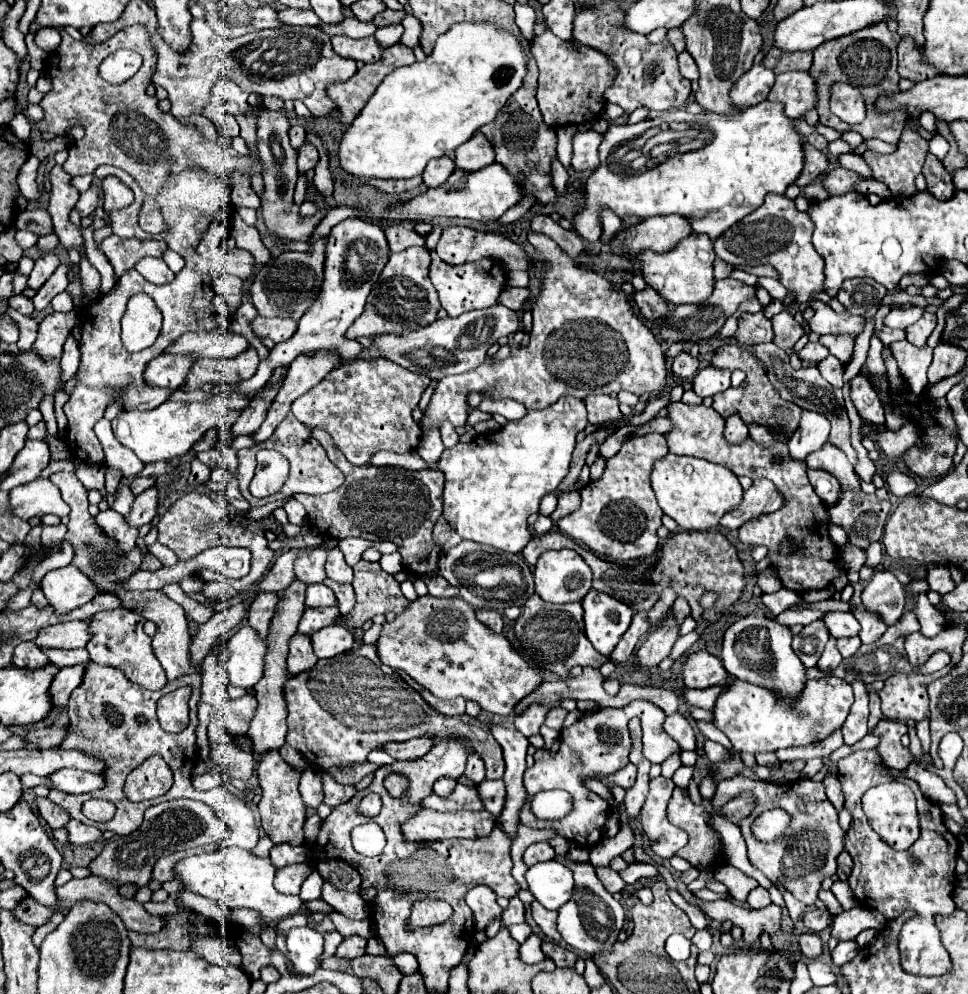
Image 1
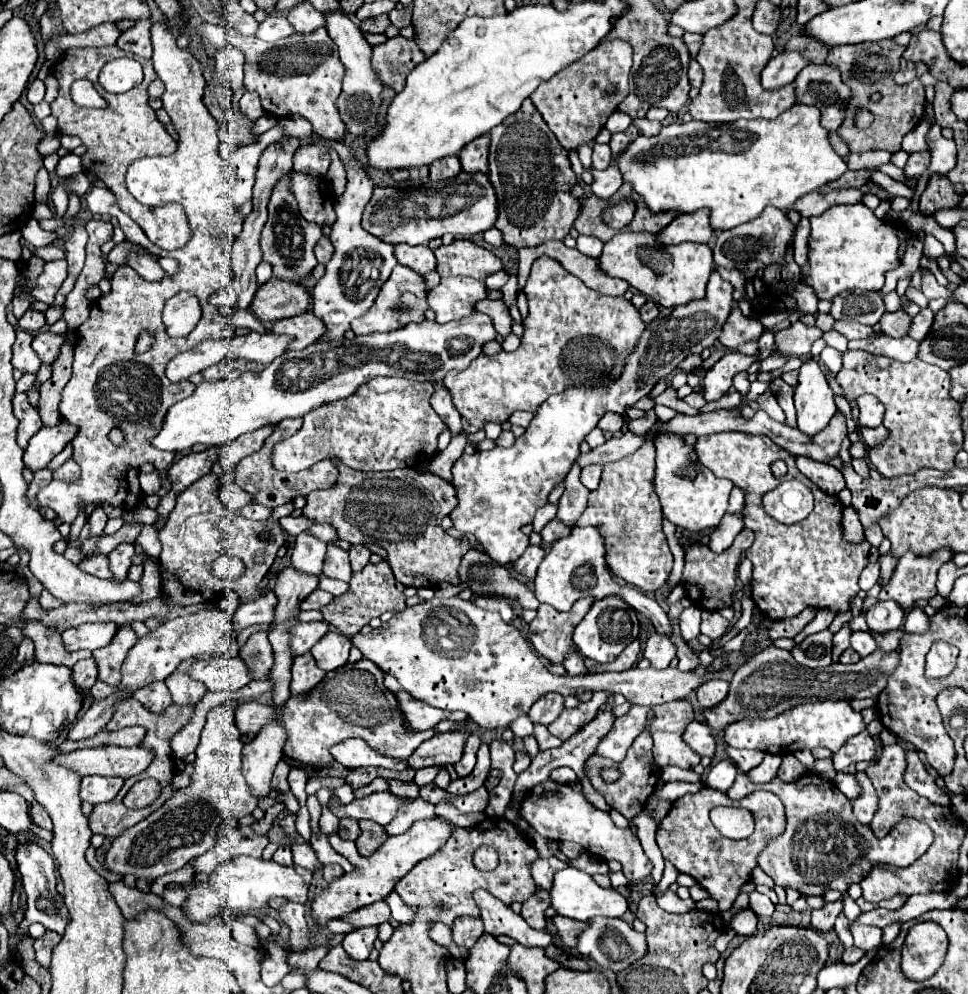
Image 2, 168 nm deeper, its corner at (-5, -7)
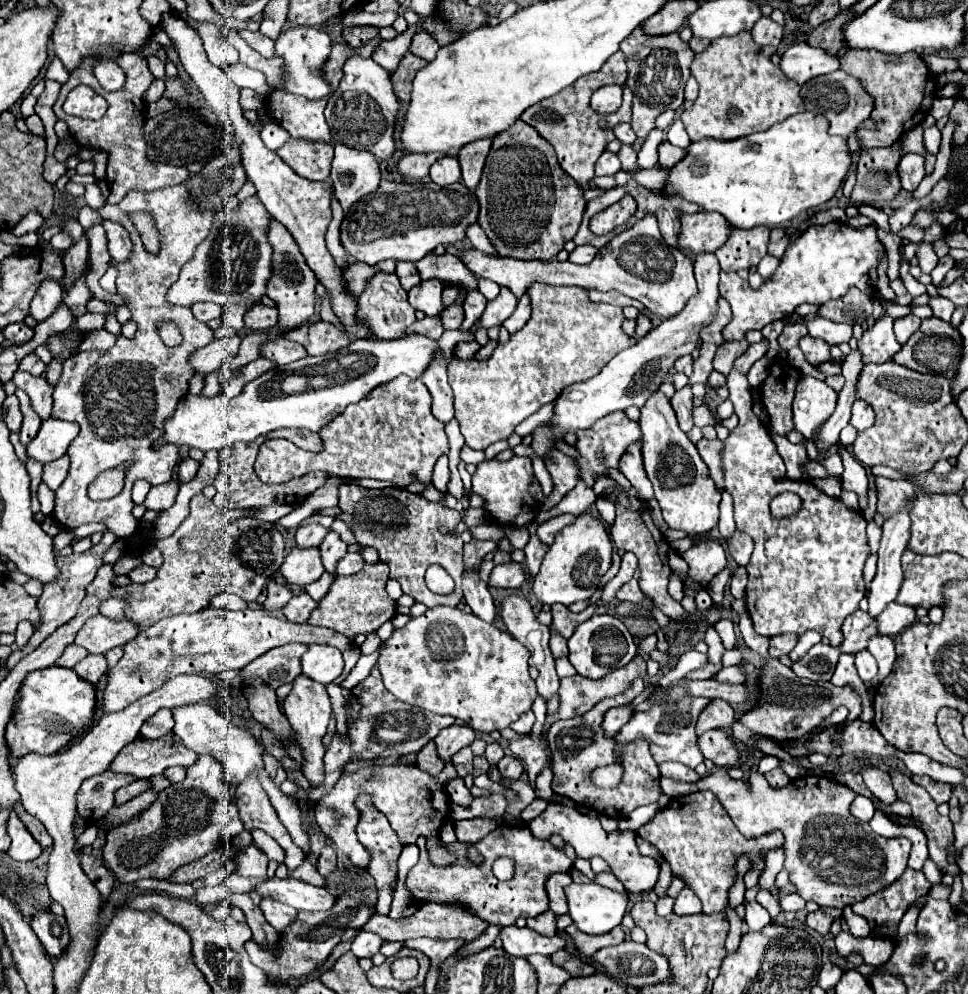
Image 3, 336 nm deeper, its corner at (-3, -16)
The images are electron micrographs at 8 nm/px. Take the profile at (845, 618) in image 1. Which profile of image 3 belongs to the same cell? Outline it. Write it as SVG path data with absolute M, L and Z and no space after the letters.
M861 650L861 652L855 654L855 666L857 666L859 678L865 684L871 684L873 676L877 674L877 662L875 662L875 658L867 650Z

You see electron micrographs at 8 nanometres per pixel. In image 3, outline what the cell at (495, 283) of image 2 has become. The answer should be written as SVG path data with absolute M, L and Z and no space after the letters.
M481 280L481 282L477 284L477 288L479 288L479 292L481 292L487 300L493 300L493 298L499 294L499 286L497 286L495 282L489 282L489 280Z

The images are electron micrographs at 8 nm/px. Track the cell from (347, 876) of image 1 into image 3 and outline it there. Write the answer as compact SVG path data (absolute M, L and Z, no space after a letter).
M331 846L321 848L319 858L317 858L317 870L323 876L331 876L337 870L337 854L335 854L335 850Z

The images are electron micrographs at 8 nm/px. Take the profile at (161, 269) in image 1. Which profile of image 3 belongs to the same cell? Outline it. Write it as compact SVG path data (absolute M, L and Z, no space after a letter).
M105 220L103 228L107 232L107 240L109 240L109 254L113 258L113 262L125 262L125 258L131 256L131 240L129 240L129 232L119 224L119 222L111 222Z

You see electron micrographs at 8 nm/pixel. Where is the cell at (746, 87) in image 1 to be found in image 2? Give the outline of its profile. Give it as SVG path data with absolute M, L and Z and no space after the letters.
M779 53L777 57L773 57L763 73L761 73L761 85L767 89L767 91L777 91L789 83L795 81L797 73L807 67L807 59L799 53Z

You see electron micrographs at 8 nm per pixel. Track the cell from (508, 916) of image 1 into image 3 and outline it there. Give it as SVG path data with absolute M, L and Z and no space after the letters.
M547 910L547 912L545 912L545 914L541 914L541 916L529 918L529 920L527 920L527 926L529 926L529 928L533 928L535 932L543 934L543 936L553 936L553 934L557 932L555 918L557 918L557 914L555 914L555 912L551 912L551 910Z

